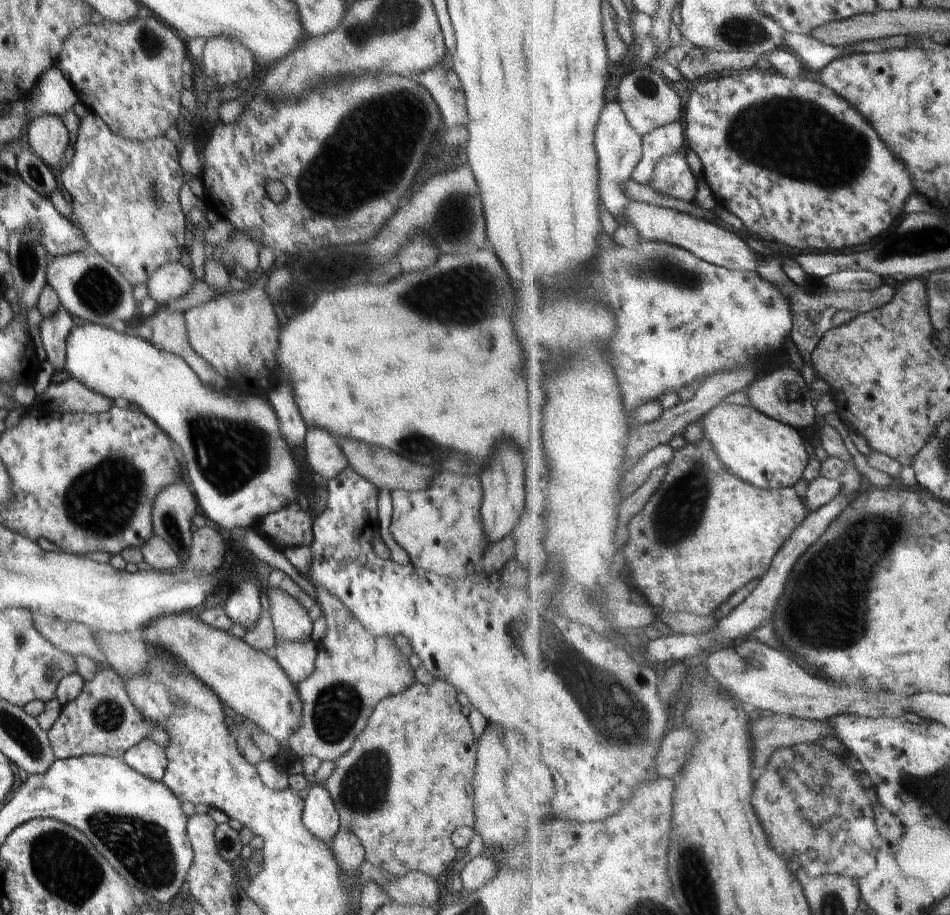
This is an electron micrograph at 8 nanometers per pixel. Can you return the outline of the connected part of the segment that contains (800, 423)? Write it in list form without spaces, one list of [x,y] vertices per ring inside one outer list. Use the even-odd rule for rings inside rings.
[[[780,368],[762,373],[760,378],[752,384],[752,388],[746,390],[752,406],[774,417],[776,420],[784,421],[786,424],[799,428],[810,428],[818,422],[817,402],[812,396],[812,385],[808,374],[802,374],[791,368]]]

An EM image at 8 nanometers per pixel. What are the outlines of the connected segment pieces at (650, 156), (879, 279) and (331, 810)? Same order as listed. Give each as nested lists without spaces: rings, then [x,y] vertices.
[[[680,122],[670,123],[658,130],[646,133],[644,137],[644,154],[640,165],[634,170],[632,179],[640,184],[650,185],[656,179],[657,166],[662,159],[680,153],[686,143],[686,130]]]
[[[846,269],[824,279],[828,288],[836,291],[869,291],[880,288],[885,283],[881,274],[871,270],[855,271]]]
[[[324,785],[310,786],[308,796],[304,800],[302,820],[304,826],[316,838],[330,845],[340,824],[338,811]]]

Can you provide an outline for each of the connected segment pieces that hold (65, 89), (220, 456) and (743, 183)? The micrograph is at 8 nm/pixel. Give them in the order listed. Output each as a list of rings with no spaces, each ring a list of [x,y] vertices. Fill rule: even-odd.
[[[57,66],[42,72],[29,99],[33,104],[32,110],[27,112],[28,122],[45,114],[61,117],[65,112],[72,111],[79,102],[71,82]]]
[[[86,323],[83,326],[74,326],[74,328],[68,333],[66,337],[66,356],[65,365],[63,369],[70,374],[72,378],[79,380],[88,390],[97,392],[115,401],[117,398],[126,398],[128,402],[134,402],[136,406],[140,406],[142,413],[148,415],[168,436],[176,442],[176,446],[180,446],[182,452],[185,454],[186,470],[188,470],[188,482],[192,486],[193,495],[197,500],[197,506],[199,512],[201,512],[205,518],[209,518],[212,522],[222,526],[222,528],[228,528],[233,530],[239,528],[241,530],[247,530],[247,528],[254,528],[260,520],[270,513],[281,511],[284,507],[298,502],[299,492],[296,488],[296,482],[300,480],[300,466],[296,464],[294,455],[292,455],[292,448],[284,441],[282,432],[280,431],[280,420],[272,408],[272,404],[268,404],[265,398],[260,396],[250,396],[249,394],[240,393],[239,397],[235,397],[226,390],[230,390],[230,386],[226,386],[222,389],[215,389],[214,387],[204,384],[198,375],[186,364],[186,361],[178,355],[172,354],[156,348],[151,342],[146,341],[142,337],[129,336],[121,334],[112,328],[102,327],[94,323]]]
[[[758,68],[741,71],[734,76],[702,79],[696,83],[696,90],[687,102],[687,124],[689,144],[703,161],[704,178],[713,188],[719,206],[727,207],[745,223],[748,230],[756,232],[770,245],[782,242],[798,250],[825,253],[828,250],[846,250],[846,248],[868,244],[870,240],[880,236],[896,222],[908,198],[916,193],[912,173],[905,162],[894,154],[885,140],[882,140],[877,128],[874,128],[871,122],[849,100],[846,100],[846,97],[822,81],[816,82],[810,78],[791,79],[782,73],[770,74],[769,71]]]

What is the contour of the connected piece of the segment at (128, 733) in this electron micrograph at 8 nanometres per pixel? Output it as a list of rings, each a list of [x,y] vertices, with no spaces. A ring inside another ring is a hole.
[[[101,667],[91,681],[85,681],[80,696],[61,708],[56,723],[47,731],[47,735],[53,753],[58,759],[83,757],[84,755],[104,755],[121,759],[129,748],[149,737],[154,729],[158,728],[155,728],[155,724],[132,704],[123,680],[112,668]]]

